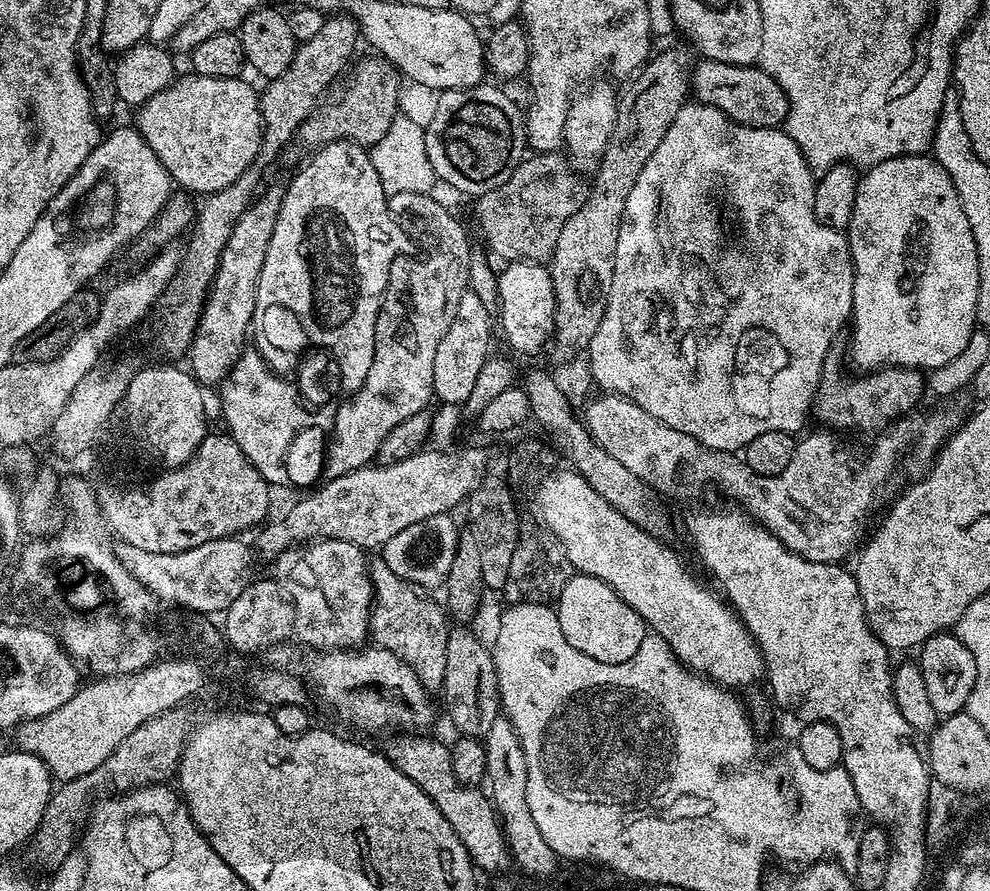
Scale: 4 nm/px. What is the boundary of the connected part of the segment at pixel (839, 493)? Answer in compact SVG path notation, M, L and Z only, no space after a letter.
M600 394L582 411L584 425L594 442L618 458L618 462L649 489L665 497L696 496L713 484L756 523L773 532L789 552L823 564L844 562L852 547L854 552L861 543L860 535L868 524L868 515L875 510L884 487L891 482L900 456L917 452L922 459L931 461L958 424L942 412L932 412L928 417L916 415L889 423L865 454L864 464L850 445L836 437L839 435L835 431L820 430L824 432L812 432L797 439L786 470L773 476L760 476L750 470L739 455L708 448L690 438L690 434L658 422L654 414L646 414L642 406L621 396Z

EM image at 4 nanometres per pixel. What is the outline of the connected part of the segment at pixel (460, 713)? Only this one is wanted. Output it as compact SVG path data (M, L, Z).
M468 626L453 627L448 633L443 694L444 708L460 736L484 738L494 720L502 715L498 674L489 645L480 641Z

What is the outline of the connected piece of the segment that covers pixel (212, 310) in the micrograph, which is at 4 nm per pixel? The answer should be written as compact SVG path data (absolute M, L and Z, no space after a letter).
M268 188L262 192L244 209L234 230L230 230L230 238L220 252L216 277L212 279L212 287L208 289L204 308L200 311L200 320L196 323L196 333L186 349L190 371L204 386L219 385L228 376L250 330L252 315L256 309L258 278L266 262L266 250L278 222L285 189Z

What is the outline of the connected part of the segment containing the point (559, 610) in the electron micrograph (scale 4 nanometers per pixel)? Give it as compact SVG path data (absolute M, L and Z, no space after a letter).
M574 574L566 582L554 611L562 626L562 638L590 658L607 664L621 664L638 652L646 635L644 619L606 582L593 576Z

